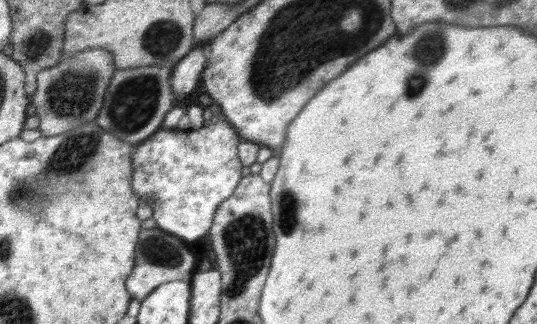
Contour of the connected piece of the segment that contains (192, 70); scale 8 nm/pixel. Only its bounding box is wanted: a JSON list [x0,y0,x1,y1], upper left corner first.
[171,48,206,96]

